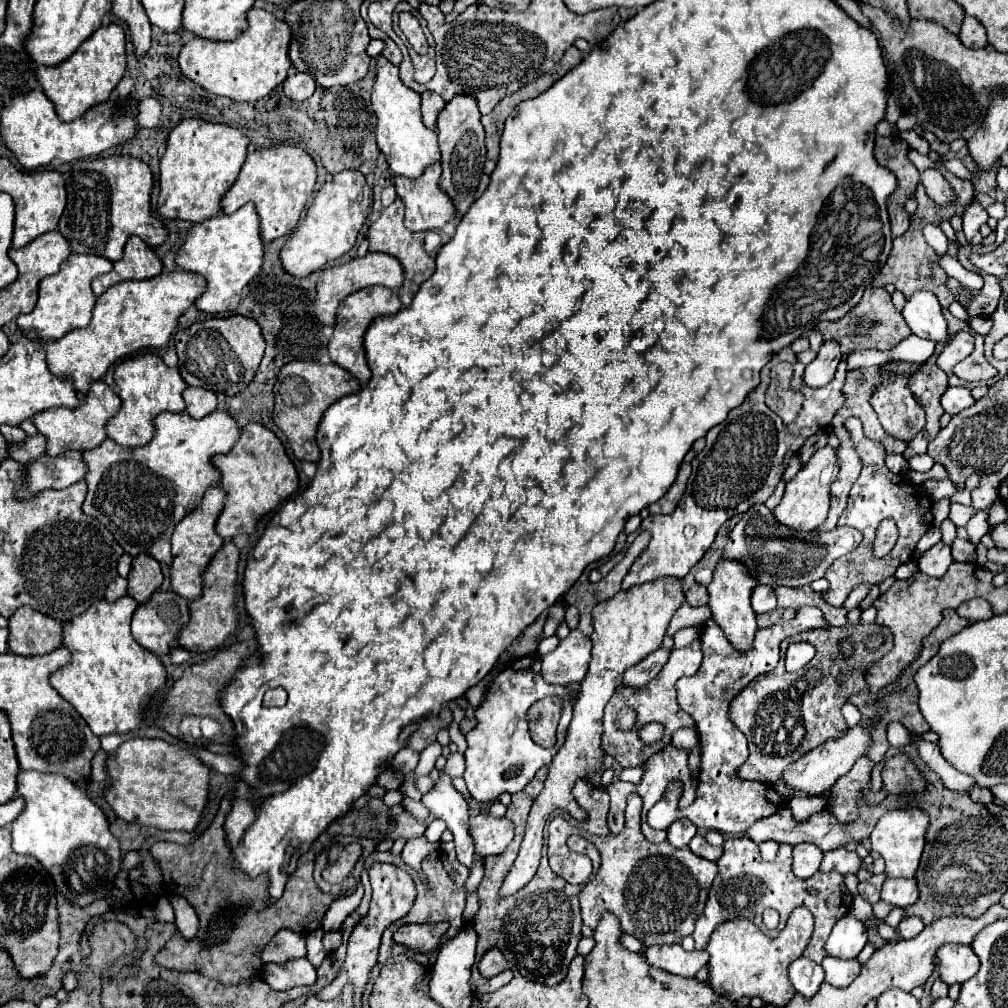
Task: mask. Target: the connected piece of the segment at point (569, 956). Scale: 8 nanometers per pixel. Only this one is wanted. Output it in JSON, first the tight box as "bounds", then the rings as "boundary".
{"bounds":[474,767,584,975],"boundary":[[[546,767],[540,769],[534,775],[534,779],[524,787],[524,791],[518,791],[512,795],[512,803],[508,805],[506,817],[514,823],[516,835],[502,855],[484,859],[484,879],[478,887],[480,909],[474,915],[474,931],[478,935],[476,957],[480,957],[488,947],[498,947],[508,961],[514,961],[514,969],[518,969],[524,975],[526,973],[528,975],[566,975],[570,961],[576,957],[576,945],[582,939],[580,891],[584,889],[584,885],[564,883],[564,879],[560,879],[552,871],[547,856],[548,846],[543,846],[541,865],[534,879],[524,889],[520,889],[516,895],[510,895],[510,897],[498,895],[502,881],[508,875],[510,865],[514,863],[514,853],[518,853],[518,843],[522,841],[526,817],[534,803],[534,795],[538,795],[544,789],[546,773],[548,773]]]}

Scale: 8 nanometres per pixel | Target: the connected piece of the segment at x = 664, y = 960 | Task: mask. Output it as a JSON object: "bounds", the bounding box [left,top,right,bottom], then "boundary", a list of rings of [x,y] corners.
{"bounds":[644,945,708,977],"boundary":[[[654,945],[648,947],[644,955],[654,967],[672,967],[672,973],[680,977],[694,977],[708,965],[706,951],[684,951],[680,945]]]}

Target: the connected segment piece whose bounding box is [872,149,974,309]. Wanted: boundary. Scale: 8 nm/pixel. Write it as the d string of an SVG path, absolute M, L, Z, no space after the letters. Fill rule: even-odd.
M914 149L908 153L908 157L910 157L910 161L916 165L918 171L926 171L928 167L936 167L936 169L950 181L950 185L954 187L954 191L956 191L956 195L958 195L958 201L956 201L952 207L942 207L942 209L940 209L940 207L936 207L936 205L928 199L928 195L924 195L924 187L922 187L922 183L920 183L918 189L916 189L916 193L914 193L914 197L916 197L916 201L918 201L918 209L916 209L916 213L912 215L912 225L910 225L910 229L908 229L902 237L896 237L896 239L894 239L894 243L892 243L892 253L890 253L886 265L882 267L882 271L874 277L872 285L874 285L874 287L894 285L896 289L900 289L900 291L904 293L906 299L908 299L912 293L916 293L916 291L928 289L928 291L934 291L934 295L938 297L940 305L946 309L946 307L954 301L954 295L948 291L948 285L946 285L946 283L948 283L948 275L946 275L944 269L940 267L940 259L938 259L936 251L926 243L926 239L924 239L924 235L922 235L922 229L924 229L928 223L940 225L940 221L950 219L952 215L962 215L964 209L966 209L966 205L970 205L972 199L974 199L974 187L972 187L970 181L958 179L958 177L956 177L954 173L950 173L942 163L934 163L927 156L918 153L918 151L914 151Z

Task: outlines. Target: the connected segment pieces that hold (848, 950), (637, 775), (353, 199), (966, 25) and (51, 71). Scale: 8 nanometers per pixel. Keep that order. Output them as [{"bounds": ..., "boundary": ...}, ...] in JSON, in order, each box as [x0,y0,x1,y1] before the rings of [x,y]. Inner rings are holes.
[{"bounds":[826,913,866,959],"boundary":[[[848,913],[832,929],[826,943],[826,955],[838,959],[856,959],[866,943],[866,927],[854,915]]]},{"bounds":[620,765,644,783],"boundary":[[[640,765],[640,767],[632,767],[632,769],[624,769],[624,771],[620,773],[620,779],[622,779],[622,781],[630,781],[630,783],[640,783],[642,773],[644,773],[644,767],[642,767],[642,765]]]},{"bounds":[280,169,372,277],"boundary":[[[346,169],[334,175],[330,181],[322,185],[316,193],[306,219],[300,223],[296,233],[286,241],[280,251],[282,265],[294,277],[306,277],[312,271],[322,269],[324,265],[336,261],[344,253],[348,253],[362,229],[372,207],[372,187],[366,183],[364,175],[358,169]]]},{"bounds":[958,15,988,49],"boundary":[[[968,15],[964,19],[958,37],[966,47],[972,47],[972,49],[982,49],[988,45],[988,37],[986,37],[984,27],[976,19],[972,19],[972,15]]]},{"bounds":[36,23,126,121],"boundary":[[[116,23],[108,27],[100,27],[94,35],[90,35],[76,53],[54,65],[54,67],[38,67],[36,79],[42,85],[48,99],[54,103],[58,117],[62,121],[74,121],[76,117],[84,115],[88,107],[98,105],[110,97],[118,81],[124,77],[126,71],[126,35],[124,29]]]}]

